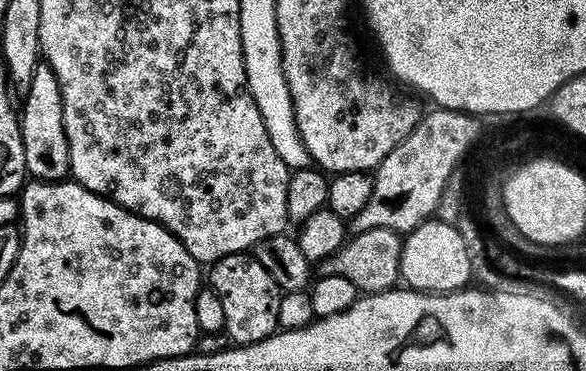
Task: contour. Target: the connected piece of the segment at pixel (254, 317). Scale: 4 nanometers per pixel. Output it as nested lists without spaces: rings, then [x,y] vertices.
[[[239,252],[217,260],[207,269],[206,280],[222,302],[226,318],[223,332],[233,345],[262,342],[278,331],[278,302],[282,293],[278,282],[274,282],[255,254]]]

